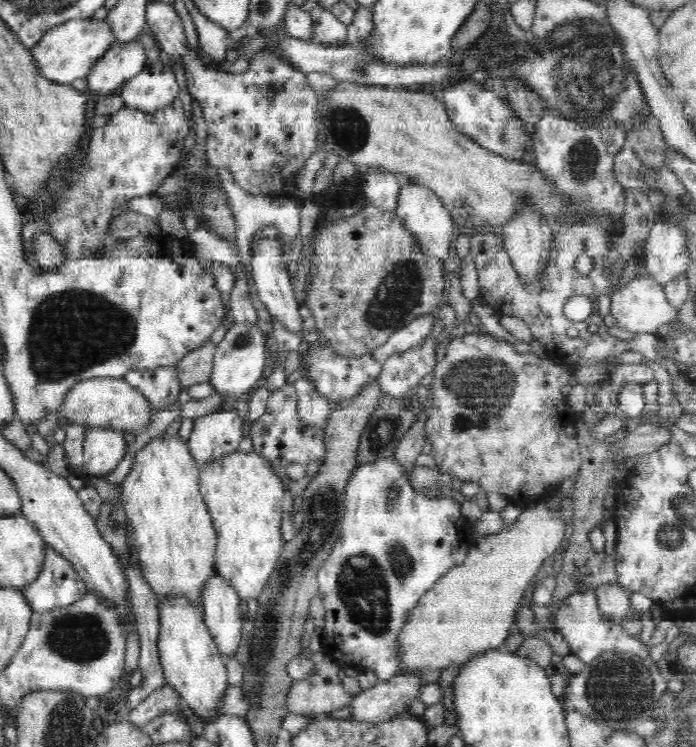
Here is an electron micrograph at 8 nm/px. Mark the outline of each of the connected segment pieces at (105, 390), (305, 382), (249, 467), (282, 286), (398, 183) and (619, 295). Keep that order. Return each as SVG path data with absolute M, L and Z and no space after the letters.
M88 377L78 383L74 384L70 389L70 392L66 393L66 397L63 398L60 415L64 417L69 423L86 424L94 427L108 427L110 429L118 429L122 432L130 432L135 436L140 433L142 428L145 428L150 422L150 416L154 414L151 410L149 402L139 390L135 390L131 384L126 382L123 377Z
M302 376L294 381L298 396L298 417L308 427L318 427L324 431L325 420L334 406L330 405L330 401L325 396L319 396L319 390L314 380Z
M234 451L222 456L221 459L210 460L209 463L202 464L199 469L199 488L206 501L215 530L216 572L237 590L240 599L257 599L262 590L266 588L265 584L271 572L274 572L284 542L280 527L285 486L281 478L276 472L272 472L268 459L262 453L244 454L244 452Z
M260 238L256 242L254 251L252 251L251 260L251 276L256 286L258 298L262 304L265 304L271 316L276 316L278 320L294 334L300 334L301 338L309 345L316 345L316 342L320 340L322 334L318 330L304 331L302 329L303 322L298 309L301 307L293 295L293 288L290 286L289 272L286 270L286 263L283 260L282 243L279 240Z
M378 167L375 171L370 171L363 179L366 180L363 189L365 198L380 210L395 212L398 194L405 187L398 174Z
M650 275L638 276L610 296L610 314L616 318L617 327L622 330L640 333L655 333L661 324L670 323L677 318L679 311L666 299L664 286Z

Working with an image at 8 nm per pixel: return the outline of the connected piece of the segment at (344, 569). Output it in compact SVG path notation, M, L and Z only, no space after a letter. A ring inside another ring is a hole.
M394 456L380 457L379 459L357 461L353 468L345 488L345 514L342 518L342 528L339 539L331 548L330 554L323 567L318 571L317 579L319 584L319 594L326 609L326 626L321 639L322 653L336 663L338 666L360 665L376 674L380 681L390 680L392 677L402 673L401 660L402 648L400 648L399 635L406 628L407 621L411 611L417 607L418 602L429 592L434 585L451 569L463 563L467 557L467 552L471 546L474 546L474 529L462 513L460 513L460 503L450 497L439 498L438 494L428 494L426 491L414 491L410 484L408 474L400 461Z

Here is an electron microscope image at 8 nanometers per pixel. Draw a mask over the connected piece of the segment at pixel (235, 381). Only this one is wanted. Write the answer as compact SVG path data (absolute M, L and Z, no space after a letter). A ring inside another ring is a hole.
M235 322L215 346L212 374L208 382L216 393L240 397L257 387L266 366L266 336L260 326Z

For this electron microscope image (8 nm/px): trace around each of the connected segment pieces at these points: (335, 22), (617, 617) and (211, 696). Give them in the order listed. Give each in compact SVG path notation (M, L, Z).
M316 5L311 11L313 38L323 45L342 45L347 42L347 24L344 24L330 9Z
M604 583L596 589L598 609L602 616L614 624L633 616L630 593L620 584Z
M178 593L178 596L162 600L159 614L158 653L166 683L180 693L183 705L194 709L197 718L201 718L203 722L222 715L222 712L217 712L217 702L229 685L226 661L205 624L203 608L197 608L189 598Z

